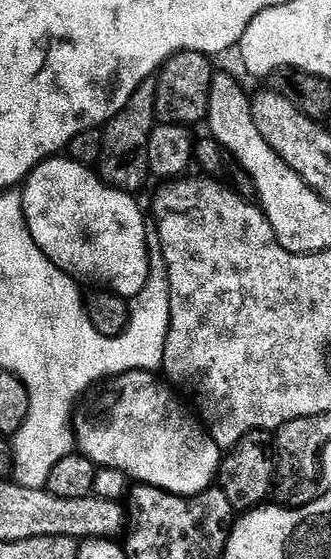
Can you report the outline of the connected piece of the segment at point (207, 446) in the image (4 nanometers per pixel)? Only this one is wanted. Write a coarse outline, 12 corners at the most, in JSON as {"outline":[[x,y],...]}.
{"outline":[[148,370],[72,418],[99,468],[193,498],[224,454]]}

